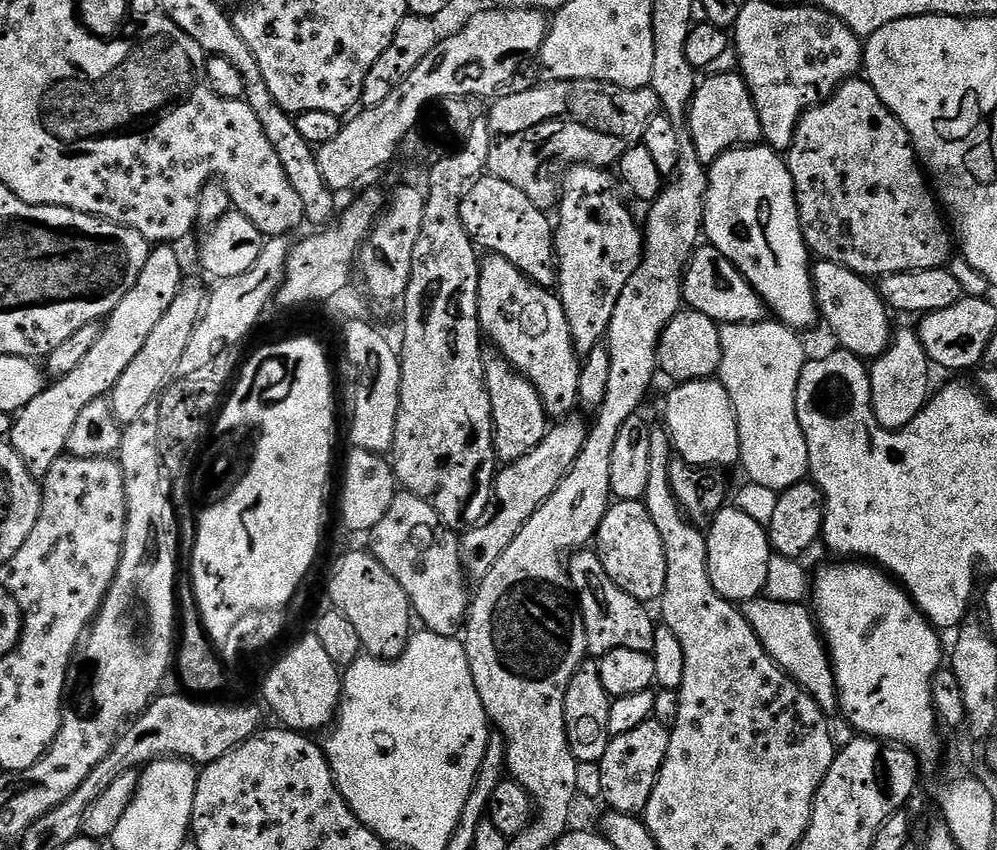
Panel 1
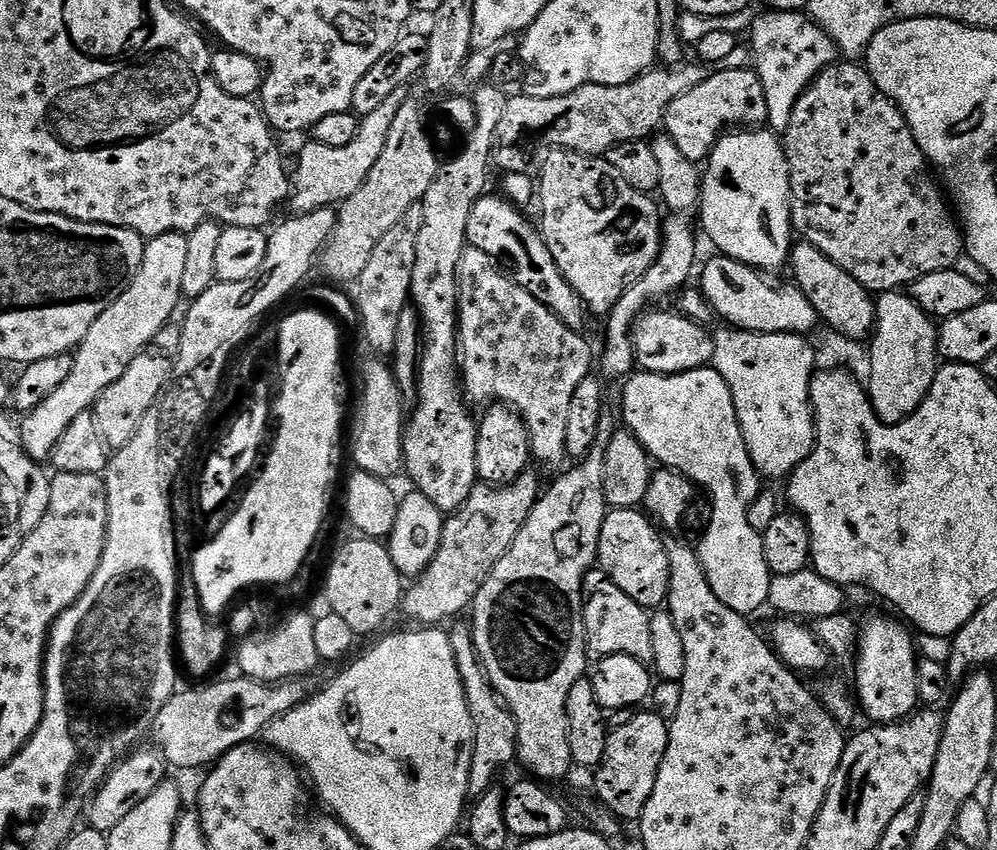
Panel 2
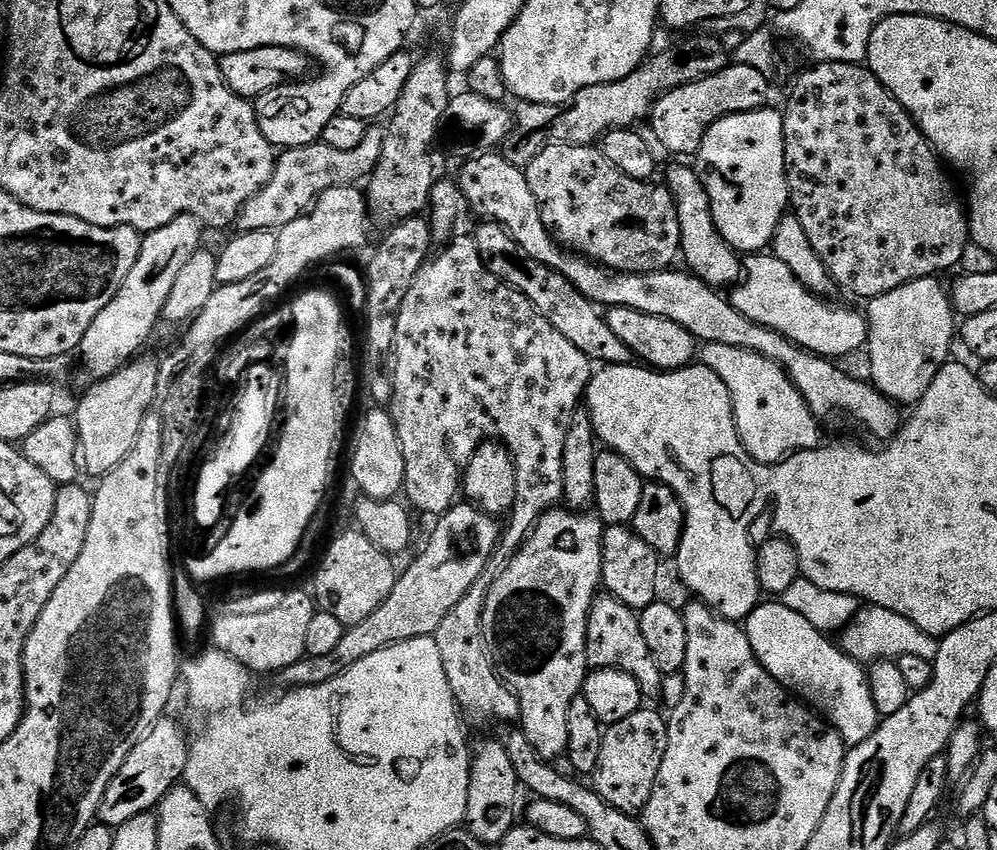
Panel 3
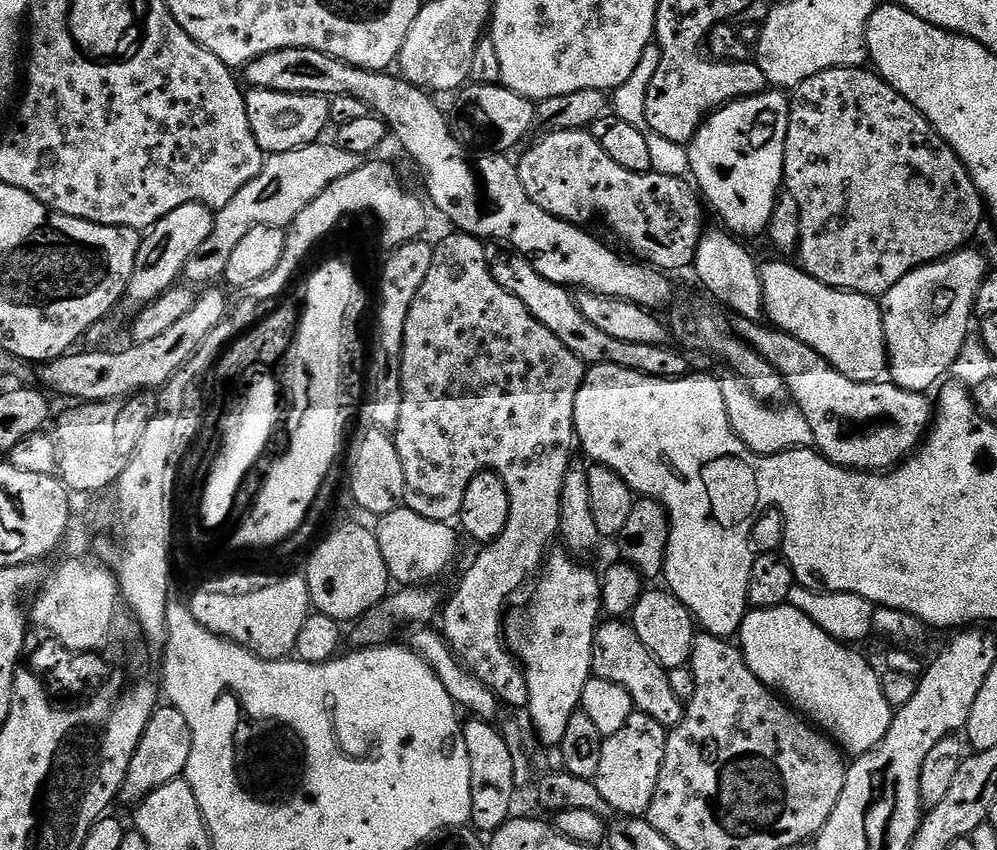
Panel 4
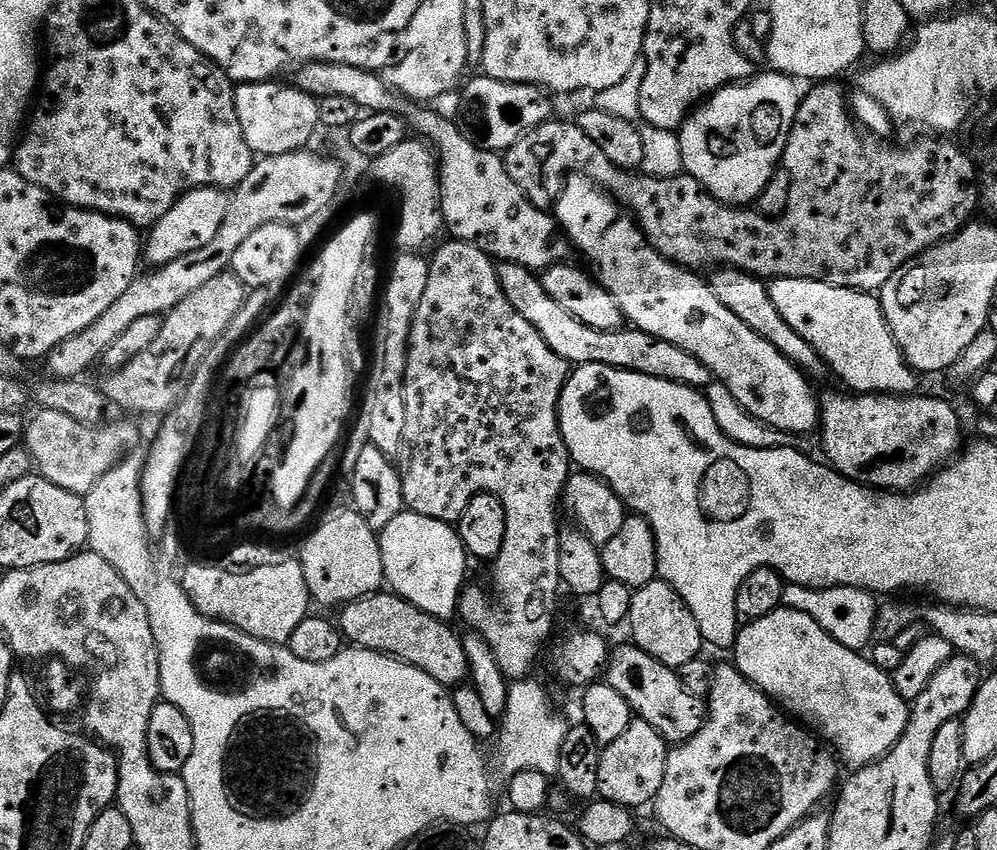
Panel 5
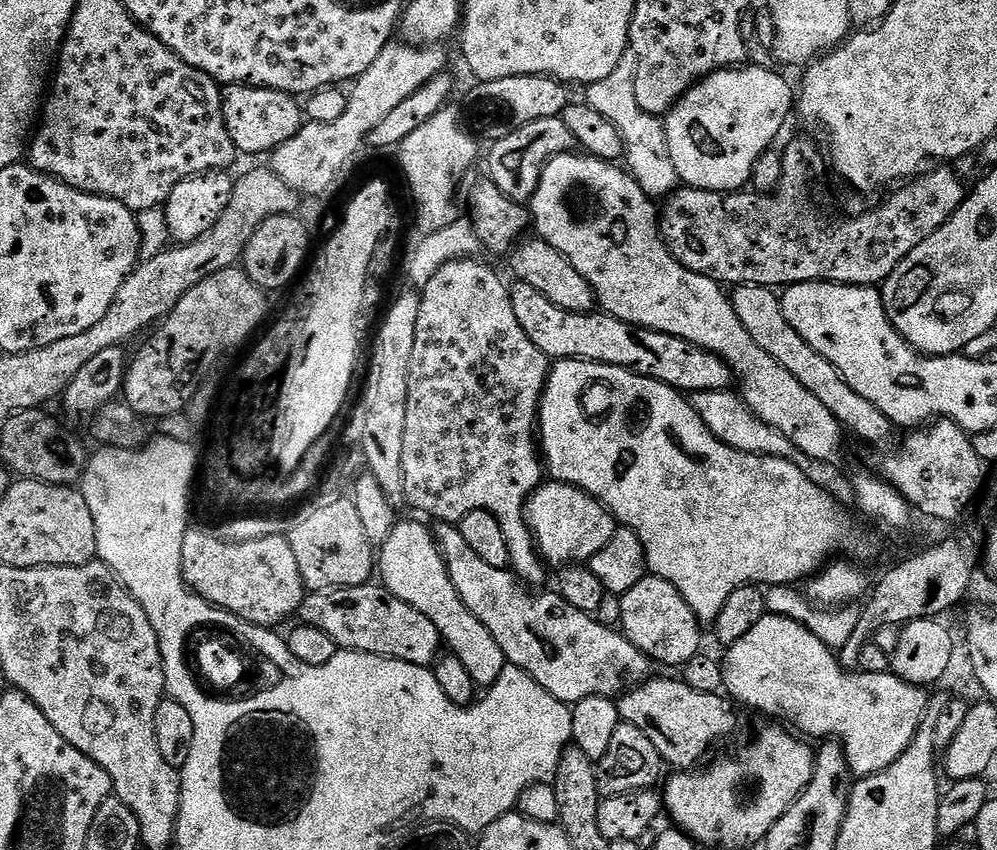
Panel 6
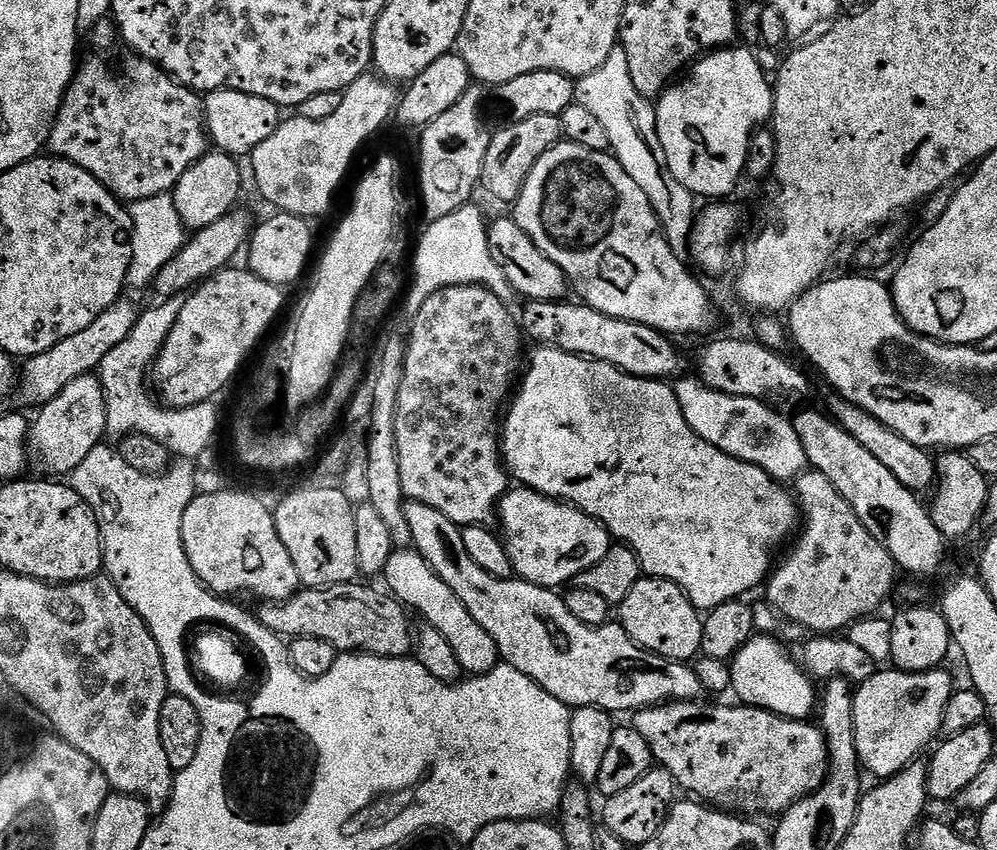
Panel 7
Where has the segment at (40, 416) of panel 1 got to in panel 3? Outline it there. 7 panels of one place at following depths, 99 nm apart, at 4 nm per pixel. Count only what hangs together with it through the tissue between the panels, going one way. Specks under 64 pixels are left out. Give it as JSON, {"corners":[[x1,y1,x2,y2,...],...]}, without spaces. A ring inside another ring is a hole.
{"corners":[[176,216,174,222,147,233,141,239,138,262,134,262,134,270,126,274,122,290,114,294,110,306,106,306,106,310,102,310,102,314,98,314,94,322,90,322,86,334,82,334,78,360,80,356,93,381,110,378,119,368,123,368,143,353,140,351,143,350,144,343,155,334,156,323,161,323,166,298,170,298,170,290,178,278,178,273,202,246,200,231,202,225,198,218]]}

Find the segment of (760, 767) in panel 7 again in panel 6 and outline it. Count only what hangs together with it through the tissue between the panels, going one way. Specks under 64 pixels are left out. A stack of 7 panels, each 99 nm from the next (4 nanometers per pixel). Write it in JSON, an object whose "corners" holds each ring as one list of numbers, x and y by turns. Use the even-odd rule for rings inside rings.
{"corners":[[658,676,637,684,619,697,620,719,630,726,638,726,638,730,654,742,669,769,695,769,699,765,696,763,711,750,715,740,735,734,737,709,731,699,694,690,683,678,671,680,668,676]]}

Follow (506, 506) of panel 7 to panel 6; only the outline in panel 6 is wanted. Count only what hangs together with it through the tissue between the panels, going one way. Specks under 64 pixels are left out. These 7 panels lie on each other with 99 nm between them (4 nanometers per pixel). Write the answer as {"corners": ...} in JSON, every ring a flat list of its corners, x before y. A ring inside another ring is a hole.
{"corners":[[545,482,528,499,526,519,532,528,540,555,549,565,572,566,577,562,592,559,610,538,614,538,618,527,611,512,594,499,589,492,575,488,573,484]]}

